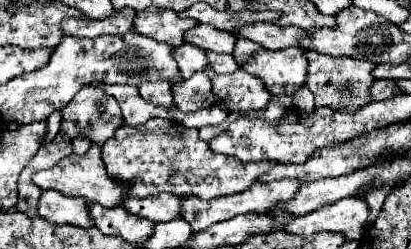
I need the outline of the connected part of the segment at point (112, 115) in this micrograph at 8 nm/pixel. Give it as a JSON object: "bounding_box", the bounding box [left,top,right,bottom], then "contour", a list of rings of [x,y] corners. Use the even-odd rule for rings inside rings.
{"bounding_box":[61,86,123,146],"contour":[[[85,86],[77,96],[61,110],[61,134],[73,140],[73,136],[89,136],[97,146],[103,146],[117,128],[123,126],[119,104],[113,96],[107,96],[97,86]]]}

